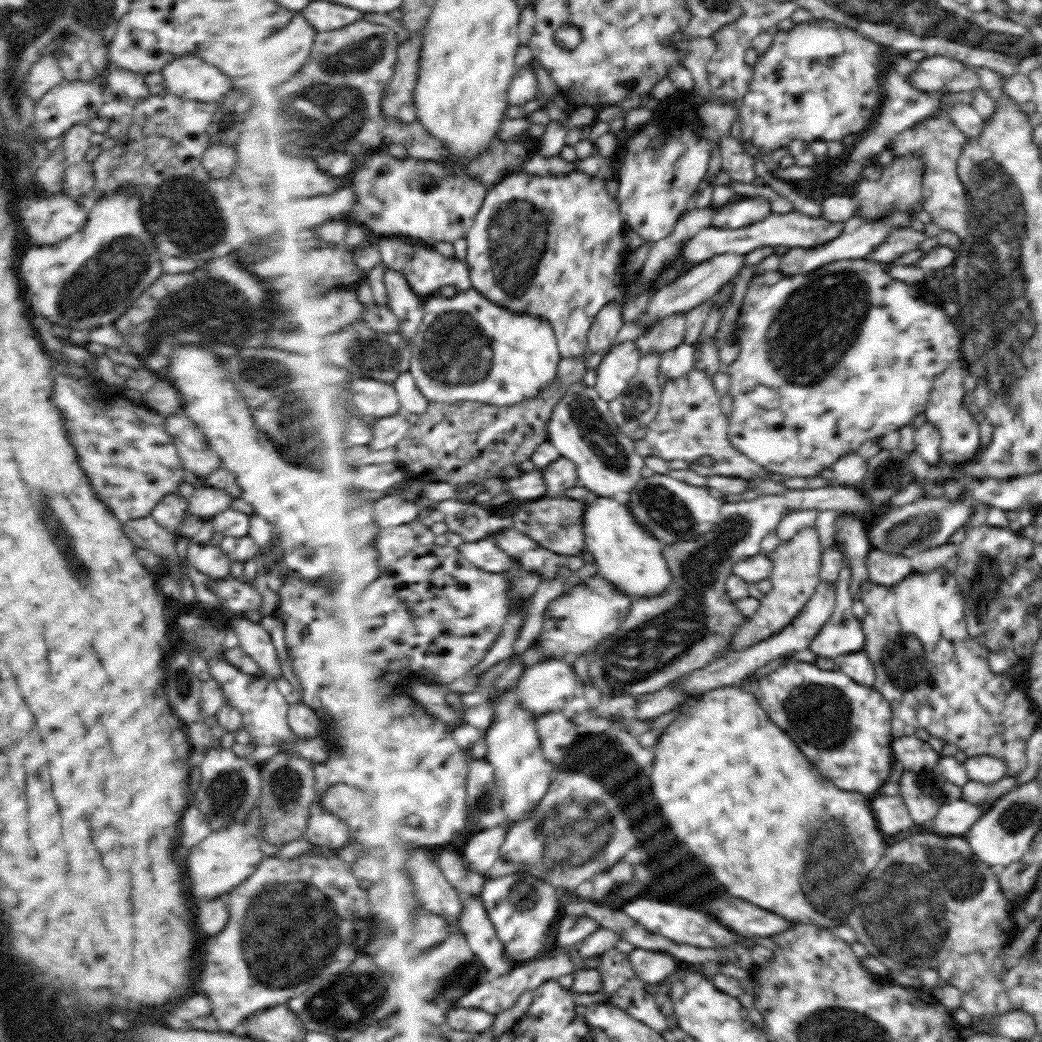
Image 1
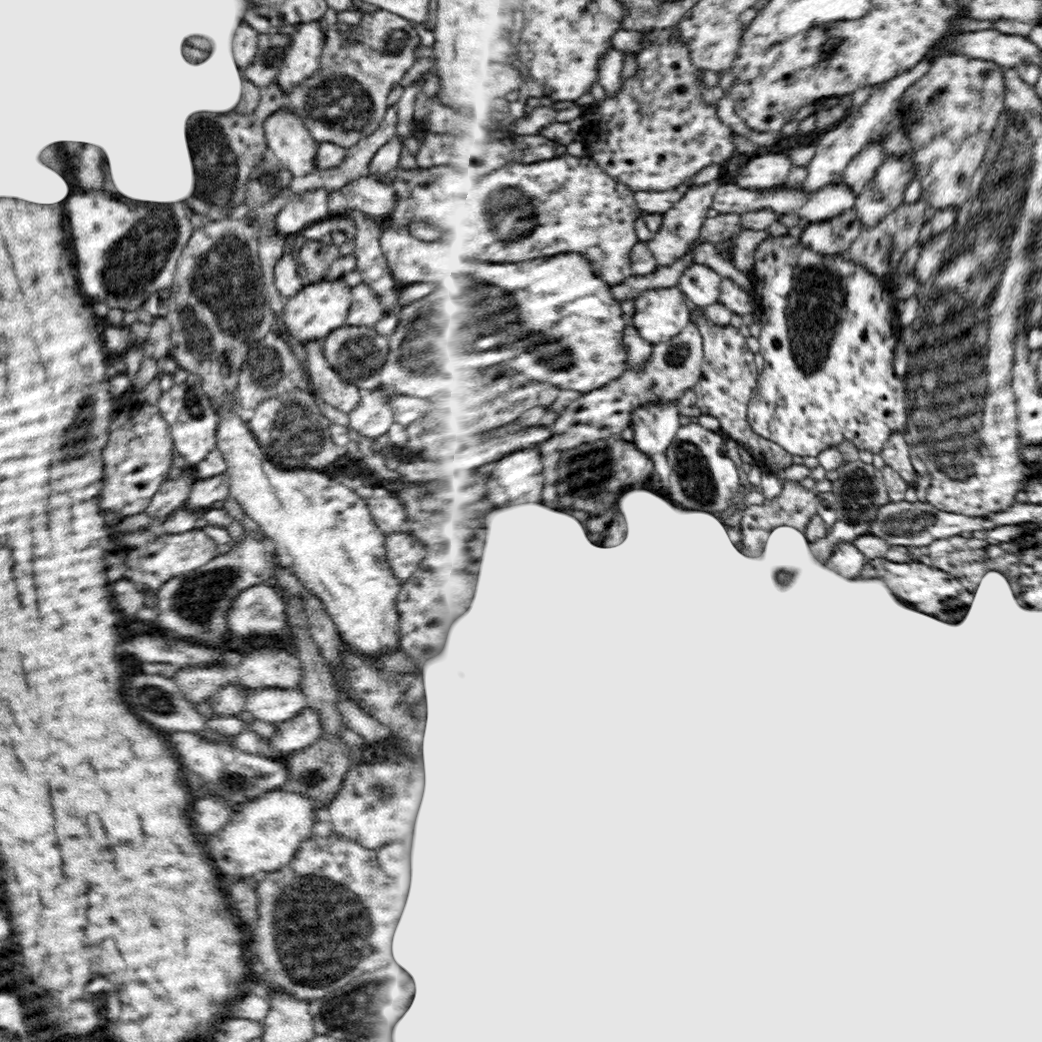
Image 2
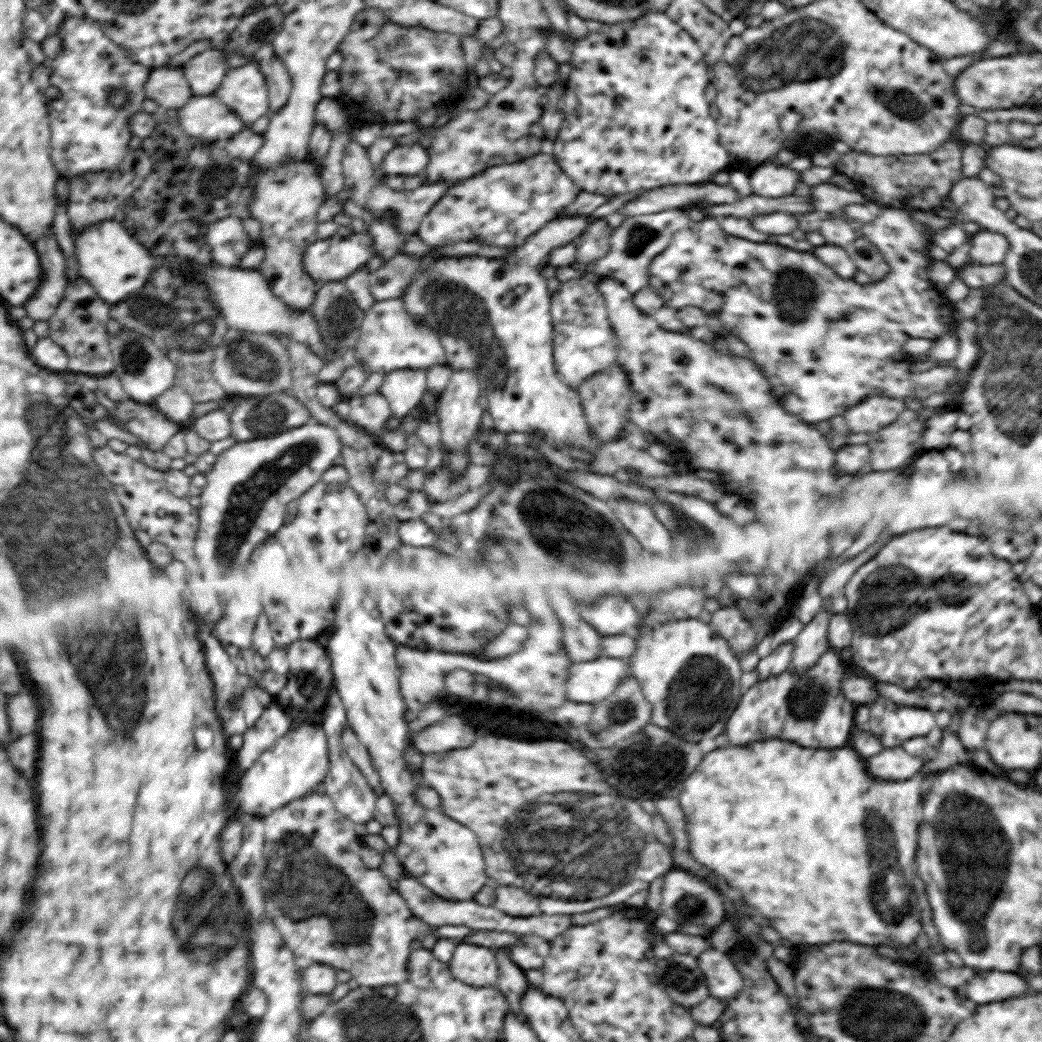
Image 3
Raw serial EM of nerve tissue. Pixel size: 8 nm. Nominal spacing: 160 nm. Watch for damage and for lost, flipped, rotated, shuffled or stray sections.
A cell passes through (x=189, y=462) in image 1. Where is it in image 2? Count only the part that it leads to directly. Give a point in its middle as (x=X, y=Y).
(x=194, y=422)

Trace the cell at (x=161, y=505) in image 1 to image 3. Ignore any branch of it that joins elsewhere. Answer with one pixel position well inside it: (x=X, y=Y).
(x=144, y=421)

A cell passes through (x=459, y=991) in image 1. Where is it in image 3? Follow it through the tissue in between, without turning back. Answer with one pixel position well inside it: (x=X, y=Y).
(x=478, y=967)

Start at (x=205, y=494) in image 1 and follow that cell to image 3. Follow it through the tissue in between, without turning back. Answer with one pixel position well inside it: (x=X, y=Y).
(x=214, y=427)

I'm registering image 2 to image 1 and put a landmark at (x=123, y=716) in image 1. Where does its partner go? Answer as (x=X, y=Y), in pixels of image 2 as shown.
(x=76, y=729)

